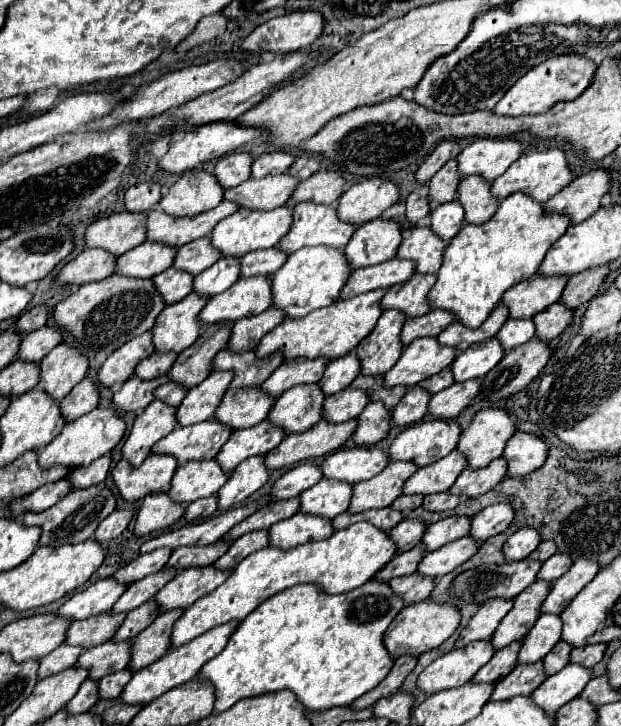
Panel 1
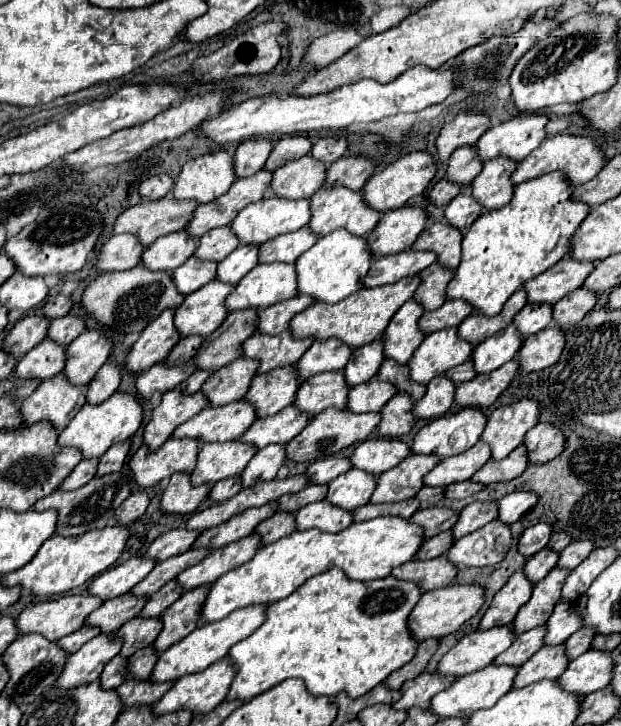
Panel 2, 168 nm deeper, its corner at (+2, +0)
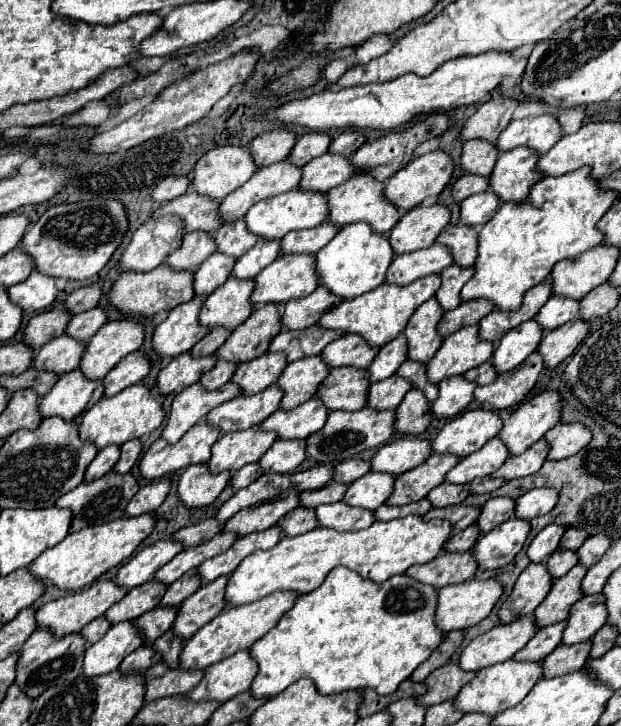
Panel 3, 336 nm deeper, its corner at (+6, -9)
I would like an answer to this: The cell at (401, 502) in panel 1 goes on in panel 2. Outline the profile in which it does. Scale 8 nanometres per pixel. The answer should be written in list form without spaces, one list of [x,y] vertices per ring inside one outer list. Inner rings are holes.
[[[423,486],[421,490],[419,490],[419,494],[417,494],[417,498],[419,498],[419,502],[421,502],[421,506],[435,506],[435,504],[439,504],[445,496],[443,496],[443,488],[433,488],[433,486]]]

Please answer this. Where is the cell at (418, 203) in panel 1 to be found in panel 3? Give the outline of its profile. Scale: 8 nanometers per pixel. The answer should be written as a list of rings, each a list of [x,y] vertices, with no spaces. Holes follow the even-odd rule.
[[[463,175],[459,177],[453,187],[451,187],[451,197],[453,201],[463,201],[467,199],[469,195],[475,195],[475,193],[481,193],[487,189],[487,177],[475,177],[475,175]]]

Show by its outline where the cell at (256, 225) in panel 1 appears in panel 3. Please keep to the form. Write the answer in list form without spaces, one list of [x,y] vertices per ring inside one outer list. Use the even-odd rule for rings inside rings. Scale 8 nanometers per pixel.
[[[293,189],[293,191],[281,193],[279,197],[271,197],[269,201],[255,203],[243,219],[247,223],[247,229],[253,235],[267,239],[267,241],[275,241],[275,239],[281,239],[283,235],[287,235],[289,231],[317,227],[323,221],[323,217],[327,217],[327,205],[323,205],[323,193]]]

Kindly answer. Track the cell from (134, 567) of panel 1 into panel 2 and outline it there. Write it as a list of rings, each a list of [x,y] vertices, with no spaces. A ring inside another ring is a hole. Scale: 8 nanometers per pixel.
[[[173,528],[173,530],[161,534],[161,536],[149,546],[149,550],[147,550],[145,556],[155,558],[157,562],[161,562],[161,560],[167,560],[167,558],[171,558],[171,556],[183,554],[183,552],[187,552],[187,550],[193,546],[193,542],[199,538],[199,534],[201,534],[201,532],[191,532],[191,530],[187,530],[187,528]]]

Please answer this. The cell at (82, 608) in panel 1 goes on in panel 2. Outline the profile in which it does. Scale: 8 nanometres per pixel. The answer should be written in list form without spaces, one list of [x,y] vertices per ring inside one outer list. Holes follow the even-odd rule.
[[[147,556],[129,558],[127,562],[117,564],[117,566],[105,570],[103,574],[99,574],[89,584],[89,592],[95,596],[101,596],[103,600],[117,598],[117,596],[129,592],[137,582],[141,582],[155,568],[155,564],[157,562],[147,560]]]

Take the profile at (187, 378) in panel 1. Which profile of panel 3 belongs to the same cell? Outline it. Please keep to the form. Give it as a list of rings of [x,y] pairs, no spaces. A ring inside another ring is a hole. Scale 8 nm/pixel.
[[[263,305],[255,309],[215,351],[215,359],[247,363],[267,351],[271,337],[279,333],[279,307]]]

